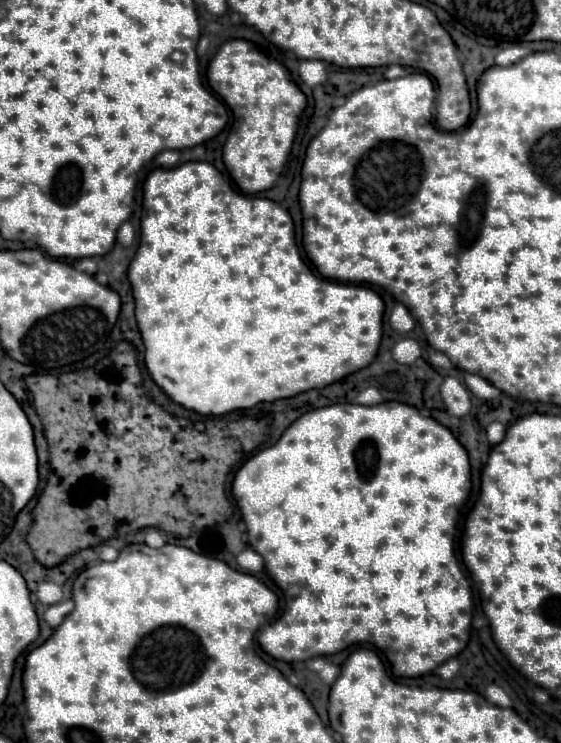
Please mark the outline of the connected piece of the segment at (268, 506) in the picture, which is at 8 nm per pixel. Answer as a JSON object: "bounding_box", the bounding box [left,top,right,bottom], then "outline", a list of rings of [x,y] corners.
{"bounding_box":[232,403,472,677],"outline":[[[336,403],[330,407],[314,409],[296,419],[284,435],[268,449],[250,457],[236,473],[232,481],[232,497],[242,511],[246,523],[250,547],[262,555],[264,567],[274,583],[282,589],[286,609],[276,621],[266,625],[258,643],[264,653],[280,661],[306,661],[312,657],[334,655],[348,645],[372,645],[386,661],[396,677],[420,677],[434,671],[446,659],[456,657],[468,643],[468,631],[472,621],[472,593],[466,575],[454,555],[454,533],[458,511],[470,493],[470,463],[466,449],[454,439],[454,435],[430,417],[422,417],[418,409],[404,403],[380,403],[372,407]]]}

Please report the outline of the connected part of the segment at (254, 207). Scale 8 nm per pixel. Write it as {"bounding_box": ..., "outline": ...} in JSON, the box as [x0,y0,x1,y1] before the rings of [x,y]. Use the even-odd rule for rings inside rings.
{"bounding_box":[128,161,384,415],"outline":[[[204,161],[182,163],[172,169],[154,169],[144,183],[144,209],[140,221],[140,245],[128,267],[128,281],[132,285],[134,295],[134,315],[138,321],[138,329],[144,341],[144,365],[154,383],[178,405],[184,409],[196,411],[200,415],[226,415],[236,409],[248,409],[264,401],[276,401],[294,397],[298,393],[326,387],[344,379],[346,375],[360,371],[372,363],[376,357],[380,337],[382,337],[382,313],[384,303],[378,293],[364,285],[348,285],[348,283],[332,283],[312,273],[310,267],[302,261],[300,251],[294,241],[294,223],[288,211],[284,211],[278,203],[260,199],[260,197],[244,197],[238,193],[222,173]]]}

